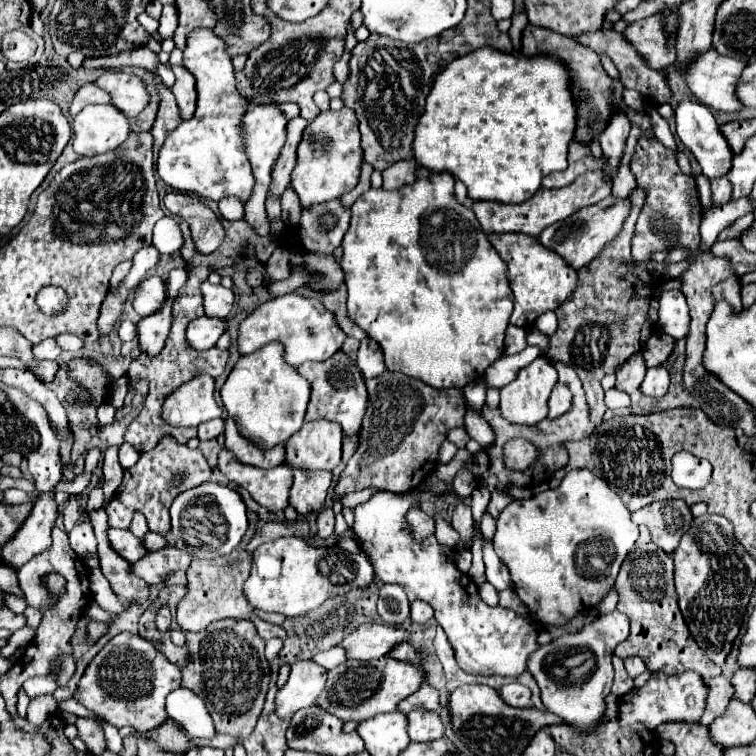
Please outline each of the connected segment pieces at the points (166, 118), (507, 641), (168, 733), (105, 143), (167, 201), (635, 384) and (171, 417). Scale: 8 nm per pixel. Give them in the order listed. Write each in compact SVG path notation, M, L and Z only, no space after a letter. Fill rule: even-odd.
M155 76L155 86L159 92L159 110L151 134L153 134L153 150L159 150L163 146L163 136L167 136L167 132L181 122L181 114L173 92L161 82L159 76Z
M377 492L369 498L369 502L361 504L355 508L355 524L353 524L353 538L357 540L359 548L365 552L365 556L369 558L375 578L379 578L381 582L387 584L399 584L405 594L409 596L409 600L425 600L433 606L435 610L435 620L443 626L445 634L449 636L449 642L455 650L455 658L457 664L469 672L469 674L481 674L481 676L511 676L517 678L527 670L527 662L529 656L539 648L537 636L539 630L523 616L519 616L513 610L501 608L501 606L487 606L481 598L477 588L471 586L471 596L467 592L467 588L463 586L463 574L459 572L457 564L455 564L455 550L447 548L443 544L437 542L435 534L427 536L425 540L417 542L411 534L411 526L407 524L405 516L411 510L411 506L415 506L419 502L421 494L397 494L397 492Z
M171 720L167 728L159 728L159 732L147 732L143 736L151 736L151 740L163 744L163 748L171 748L171 752L185 752L189 748L189 738L175 720Z
M111 104L83 108L73 118L73 150L79 156L111 152L129 136L129 120Z
M173 190L163 196L163 204L169 212L179 214L189 222L195 248L199 248L199 252L213 252L221 246L225 238L225 228L217 214L209 206L205 206L197 196Z
M641 352L633 354L619 370L617 370L617 384L615 388L619 388L621 392L629 394L631 402L639 402L641 400L641 392L639 392L639 384L643 382L645 376L645 362Z
M195 376L165 400L163 418L167 424L183 428L197 428L201 422L221 418L223 408L215 402L213 392L215 384L211 376Z

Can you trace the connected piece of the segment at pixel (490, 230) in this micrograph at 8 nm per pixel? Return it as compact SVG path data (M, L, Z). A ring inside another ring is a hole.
M599 170L595 172L585 172L577 176L569 186L555 188L555 190L545 190L539 188L535 196L523 204L473 204L473 212L477 220L481 222L485 234L507 234L507 232L521 232L527 236L539 236L547 226L565 220L573 212L591 206L611 194L611 184L599 176Z

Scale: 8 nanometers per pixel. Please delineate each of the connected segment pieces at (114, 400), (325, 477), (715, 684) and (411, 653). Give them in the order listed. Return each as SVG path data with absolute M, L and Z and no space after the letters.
M119 378L119 380L113 380L111 384L111 406L115 408L121 408L123 406L123 398L127 396L127 378Z
M293 472L293 488L289 504L297 510L299 516L321 510L327 490L331 486L331 472Z
M717 676L707 686L709 686L707 708L705 708L705 712L703 712L701 720L699 720L699 724L703 724L703 726L711 724L717 716L721 716L727 710L729 700L731 700L731 694L733 694L733 688L731 688L729 680L723 678L723 676Z
M401 642L401 644L397 644L387 656L389 656L389 658L395 658L395 660L401 660L401 662L411 662L413 666L421 668L423 674L425 674L423 684L427 682L427 670L423 668L423 654L421 654L411 642Z

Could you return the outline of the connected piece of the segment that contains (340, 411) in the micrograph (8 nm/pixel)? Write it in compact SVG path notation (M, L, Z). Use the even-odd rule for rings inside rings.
M337 352L325 362L305 362L297 372L311 384L311 400L307 406L305 420L329 420L343 428L345 436L353 436L361 430L361 420L367 410L367 388L359 368L345 352Z

